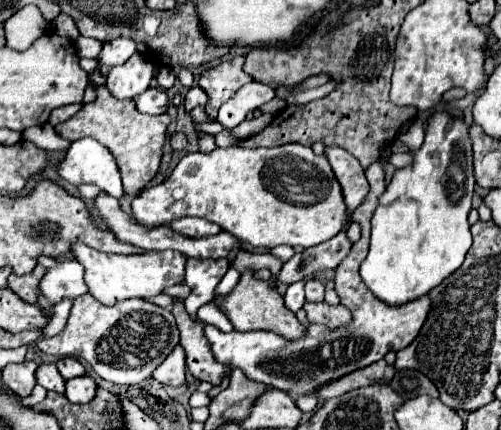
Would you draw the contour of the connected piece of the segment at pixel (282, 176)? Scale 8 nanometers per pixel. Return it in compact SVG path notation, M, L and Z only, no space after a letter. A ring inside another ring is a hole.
M288 143L288 145L280 145L280 147L272 147L272 149L246 149L246 147L228 147L228 149L214 149L210 153L188 153L186 157L180 159L180 163L176 165L174 173L160 185L154 185L150 189L144 189L140 195L134 197L132 201L132 213L138 219L138 223L146 225L146 227L158 227L164 223L170 223L172 219L178 217L204 217L216 225L220 225L224 231L232 233L238 241L242 243L250 243L252 247L262 247L262 249L272 249L278 245L290 245L290 247L314 247L318 243L324 243L326 239L332 239L334 235L338 235L338 231L344 229L344 225L348 225L348 207L346 201L342 201L342 187L328 163L328 159L324 155L316 155L310 147L302 145L302 143Z

